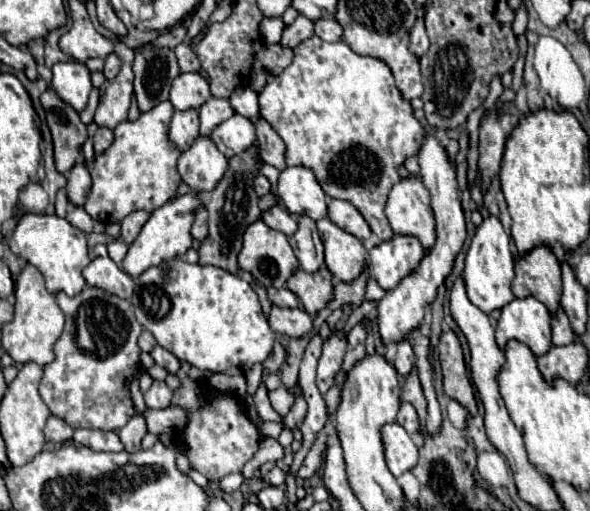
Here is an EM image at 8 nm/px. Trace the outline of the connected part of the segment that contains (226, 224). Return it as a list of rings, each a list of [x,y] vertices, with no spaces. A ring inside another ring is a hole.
[[[251,145],[243,153],[229,159],[229,167],[227,167],[223,179],[217,183],[217,187],[211,193],[207,193],[205,209],[209,211],[209,235],[207,235],[207,241],[201,243],[199,265],[221,267],[233,275],[239,269],[237,255],[241,249],[243,231],[247,229],[247,225],[251,225],[251,221],[257,221],[259,213],[261,213],[259,197],[253,187],[253,181],[259,175],[261,165],[263,165],[263,161],[259,157],[259,149],[255,145]]]

